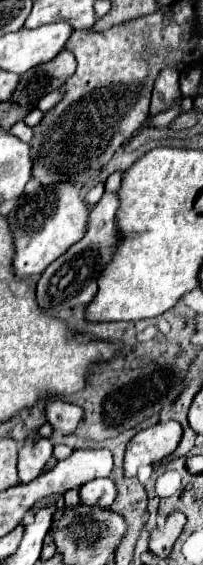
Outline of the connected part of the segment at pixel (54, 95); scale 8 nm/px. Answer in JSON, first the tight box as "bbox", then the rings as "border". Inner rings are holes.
{"bbox":[37,90,63,112],"border":[[[55,90],[55,92],[51,92],[49,96],[43,96],[37,106],[39,106],[43,112],[49,112],[49,110],[55,108],[61,100],[63,100],[63,90]]]}

